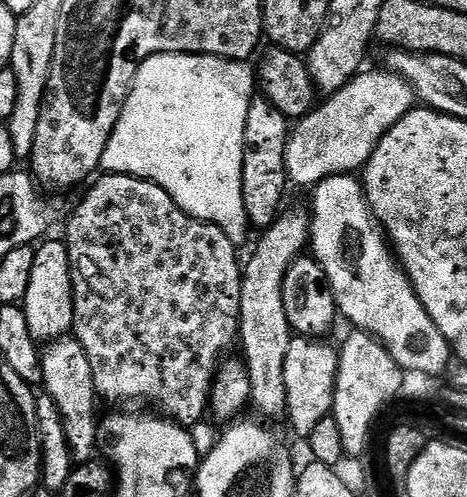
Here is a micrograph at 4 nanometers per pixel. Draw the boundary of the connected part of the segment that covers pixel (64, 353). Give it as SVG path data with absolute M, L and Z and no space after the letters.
M76 338L54 340L46 348L49 349L46 352L44 349L39 360L44 395L53 399L63 418L63 430L69 443L69 453L78 465L86 464L94 459L95 449L99 444L99 397L93 385L91 362L87 362L87 354Z

